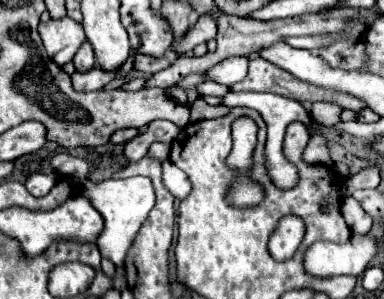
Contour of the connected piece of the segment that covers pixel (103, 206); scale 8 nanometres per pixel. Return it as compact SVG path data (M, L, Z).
M132 176L132 178L122 178L122 180L102 180L98 184L90 180L78 180L78 178L72 178L72 180L80 182L82 196L86 196L106 220L106 230L102 230L98 238L98 250L102 258L112 260L118 268L124 266L124 256L132 244L132 238L138 234L142 222L146 220L156 200L152 180L146 176Z

